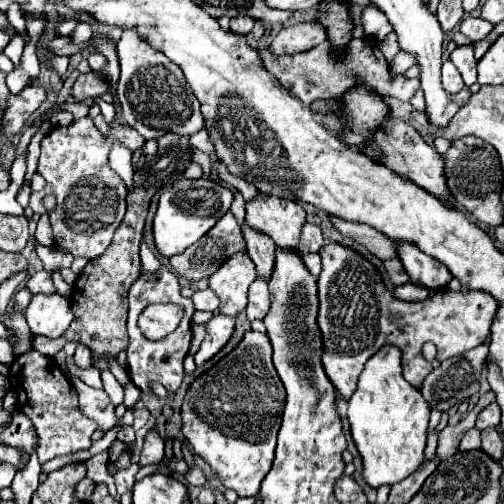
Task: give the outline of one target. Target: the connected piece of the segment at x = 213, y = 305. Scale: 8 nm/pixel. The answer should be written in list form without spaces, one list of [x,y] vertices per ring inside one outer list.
[[[204,289],[204,291],[196,291],[194,293],[194,297],[192,297],[192,301],[194,301],[194,307],[196,309],[202,309],[202,311],[216,311],[218,309],[218,303],[220,303],[220,299],[218,299],[218,295],[212,291],[212,289]]]

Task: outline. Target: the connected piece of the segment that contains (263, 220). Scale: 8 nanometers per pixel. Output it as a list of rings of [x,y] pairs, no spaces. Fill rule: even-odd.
[[[258,195],[256,199],[246,201],[246,223],[272,237],[278,247],[296,249],[304,221],[304,207],[292,199]]]

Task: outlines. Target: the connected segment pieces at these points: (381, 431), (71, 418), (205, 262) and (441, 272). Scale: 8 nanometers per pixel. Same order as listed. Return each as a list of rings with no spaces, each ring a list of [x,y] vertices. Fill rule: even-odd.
[[[384,345],[368,359],[360,373],[358,387],[348,401],[348,421],[356,447],[362,455],[364,481],[372,487],[394,485],[414,473],[426,447],[426,427],[430,407],[416,387],[402,377],[402,353],[398,347]]]
[[[36,349],[16,357],[10,365],[10,385],[18,399],[18,411],[22,411],[34,423],[38,433],[40,441],[36,453],[40,463],[56,455],[72,455],[90,449],[90,437],[96,431],[96,423],[78,411],[78,395],[52,357],[46,357]]]
[[[228,211],[200,243],[194,243],[188,247],[188,251],[174,255],[170,259],[170,265],[174,271],[190,281],[200,281],[204,277],[210,277],[226,259],[232,255],[246,251],[246,243],[240,231],[240,225],[232,211]]]
[[[398,243],[398,257],[410,275],[410,281],[428,289],[442,289],[450,283],[452,273],[434,257],[422,253],[418,247]]]

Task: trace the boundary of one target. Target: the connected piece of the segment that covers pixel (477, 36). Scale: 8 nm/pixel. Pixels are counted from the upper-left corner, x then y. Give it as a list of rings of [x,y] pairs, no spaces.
[[[466,15],[460,23],[460,31],[470,39],[470,41],[480,41],[484,39],[490,31],[492,31],[492,23],[488,23],[486,19],[482,17],[472,17],[472,15]]]

